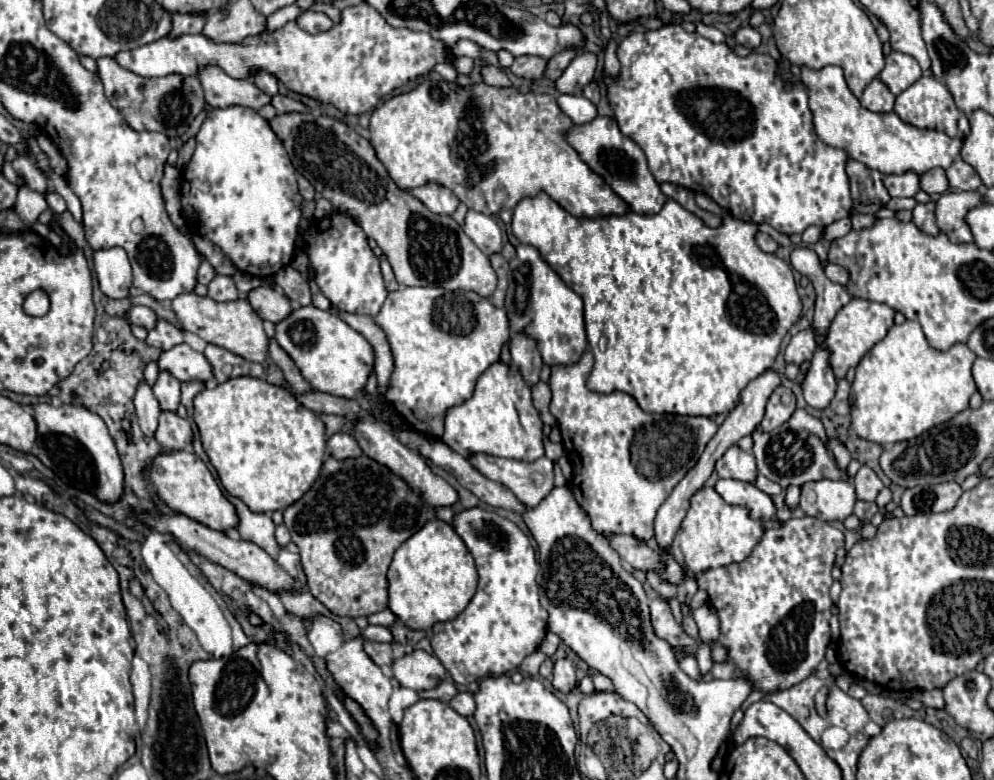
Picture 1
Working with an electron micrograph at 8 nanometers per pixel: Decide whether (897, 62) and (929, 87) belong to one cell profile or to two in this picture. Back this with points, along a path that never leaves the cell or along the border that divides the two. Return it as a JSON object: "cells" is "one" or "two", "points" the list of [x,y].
{"cells":"two","points":[[896,95],[901,94],[904,90],[906,90],[906,88],[912,86],[914,82],[917,82],[923,76]]}

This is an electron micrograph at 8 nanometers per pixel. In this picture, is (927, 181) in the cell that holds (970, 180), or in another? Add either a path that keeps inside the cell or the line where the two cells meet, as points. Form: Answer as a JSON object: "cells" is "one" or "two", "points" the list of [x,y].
{"cells":"two","points":[[945,169],[951,190]]}

